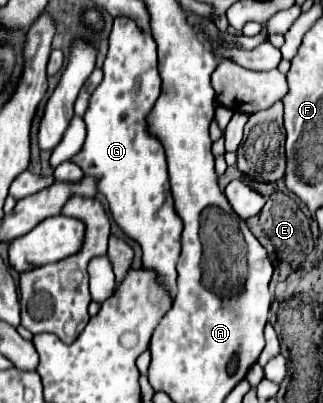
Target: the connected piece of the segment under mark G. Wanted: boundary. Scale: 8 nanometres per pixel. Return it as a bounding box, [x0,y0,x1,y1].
[72,16,182,292]

